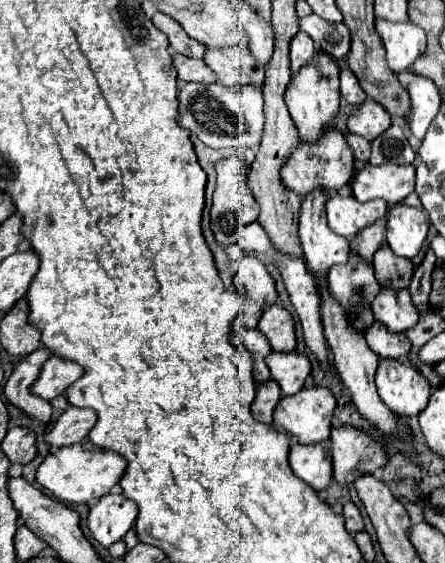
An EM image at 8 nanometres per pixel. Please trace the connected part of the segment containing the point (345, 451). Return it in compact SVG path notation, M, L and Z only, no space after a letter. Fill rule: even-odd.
M351 426L331 430L333 478L339 486L349 486L365 474L373 474L385 464L385 452L365 432Z

